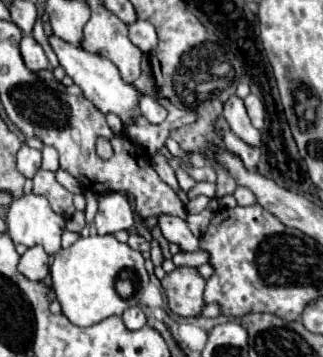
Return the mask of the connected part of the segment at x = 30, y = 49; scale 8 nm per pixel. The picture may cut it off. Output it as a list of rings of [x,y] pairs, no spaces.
[[[24,35],[22,41],[20,41],[20,55],[24,59],[24,65],[30,69],[30,71],[42,71],[42,69],[48,69],[48,59],[42,51],[42,47],[34,41],[34,37],[30,35]]]

